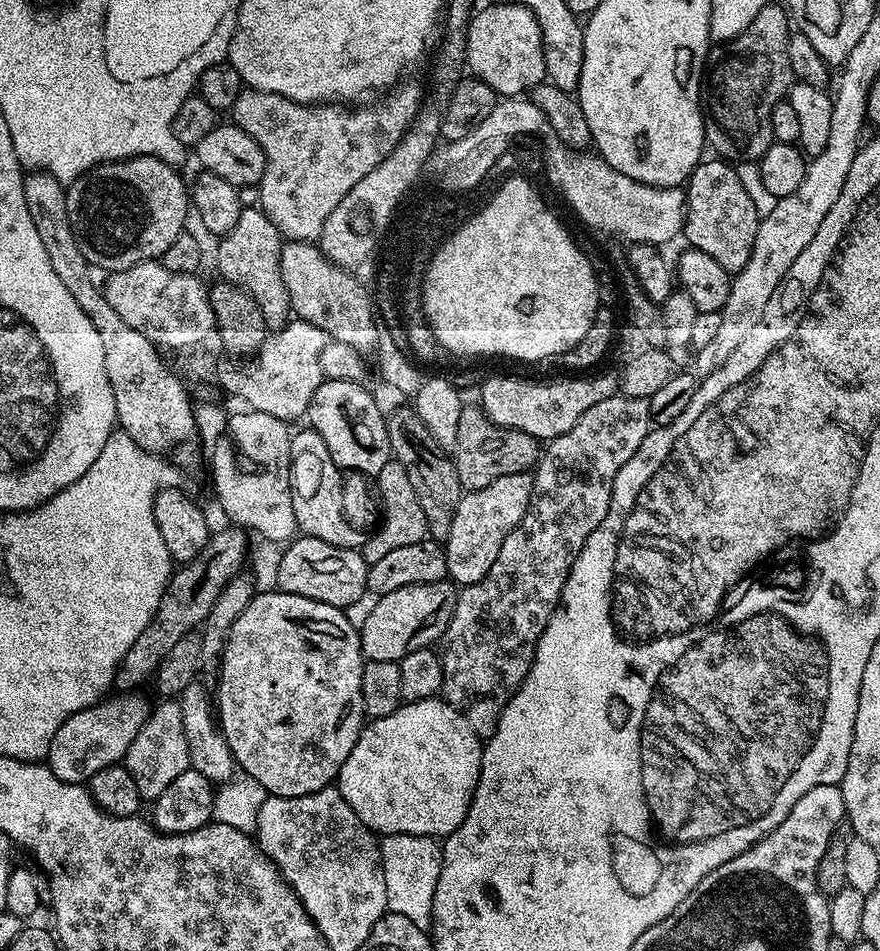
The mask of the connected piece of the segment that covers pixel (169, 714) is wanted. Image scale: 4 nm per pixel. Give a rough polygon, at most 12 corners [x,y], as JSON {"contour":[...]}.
{"contour":[[179,703],[156,704],[122,761],[155,802],[190,766]]}

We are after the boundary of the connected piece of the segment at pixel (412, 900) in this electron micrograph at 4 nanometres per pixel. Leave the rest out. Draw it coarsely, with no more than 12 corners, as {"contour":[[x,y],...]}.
{"contour":[[439,839],[380,840],[388,911],[432,927]]}

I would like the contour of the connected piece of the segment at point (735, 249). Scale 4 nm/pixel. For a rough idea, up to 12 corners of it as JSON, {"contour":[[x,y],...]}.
{"contour":[[697,164],[682,236],[735,274],[761,215],[735,167]]}

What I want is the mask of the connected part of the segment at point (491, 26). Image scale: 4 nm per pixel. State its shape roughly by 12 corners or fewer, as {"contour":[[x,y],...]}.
{"contour":[[492,4],[469,19],[467,71],[500,98],[545,83],[534,14]]}

